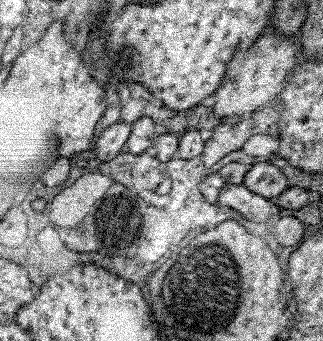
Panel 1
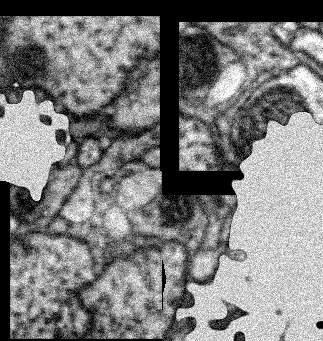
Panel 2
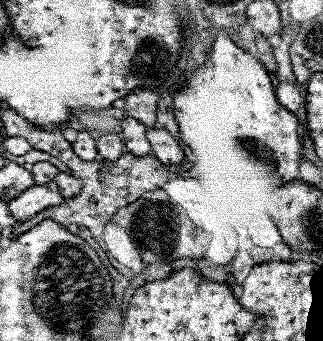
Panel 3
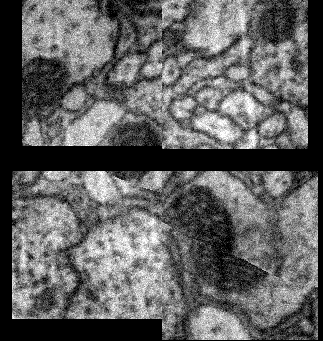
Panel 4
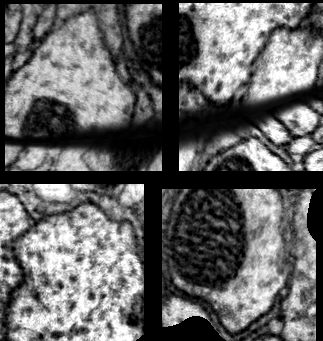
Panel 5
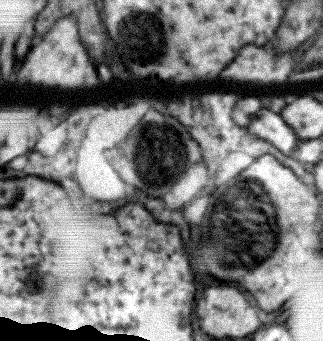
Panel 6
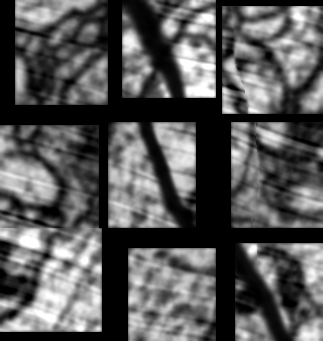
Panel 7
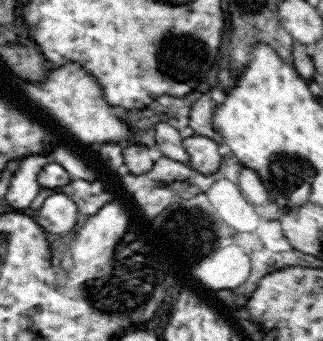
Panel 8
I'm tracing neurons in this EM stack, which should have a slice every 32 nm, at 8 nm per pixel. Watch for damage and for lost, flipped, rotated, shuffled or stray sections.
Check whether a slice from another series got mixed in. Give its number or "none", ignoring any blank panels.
7

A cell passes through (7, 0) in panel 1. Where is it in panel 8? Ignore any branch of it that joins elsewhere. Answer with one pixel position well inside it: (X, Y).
(304, 24)

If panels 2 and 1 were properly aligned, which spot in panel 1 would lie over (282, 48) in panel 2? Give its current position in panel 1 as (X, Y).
(207, 205)

